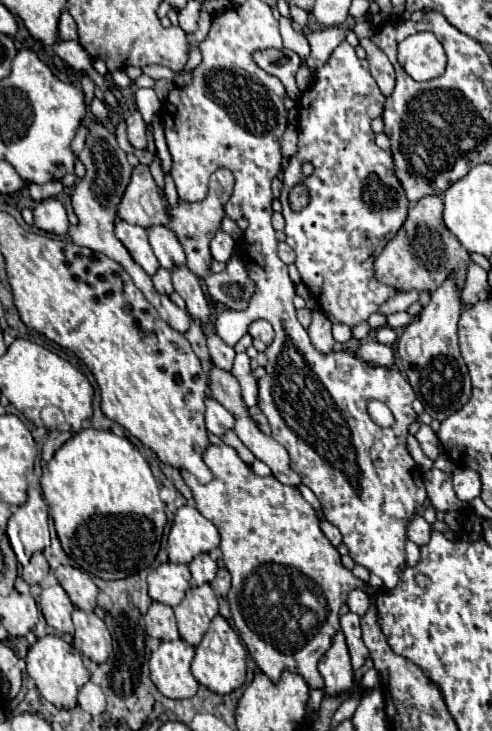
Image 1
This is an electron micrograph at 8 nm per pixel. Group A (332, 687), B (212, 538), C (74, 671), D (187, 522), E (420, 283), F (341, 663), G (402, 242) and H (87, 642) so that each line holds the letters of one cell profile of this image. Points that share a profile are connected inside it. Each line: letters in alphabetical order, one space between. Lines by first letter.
A F
B D
C
E G
H

